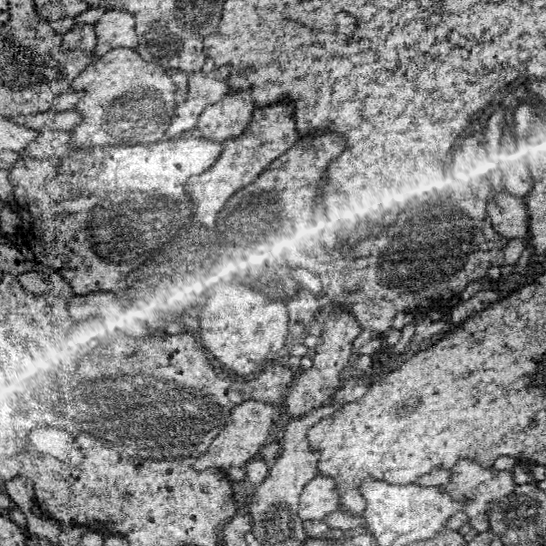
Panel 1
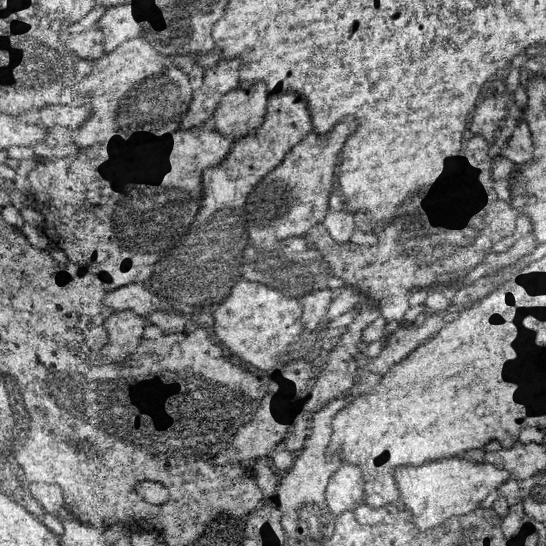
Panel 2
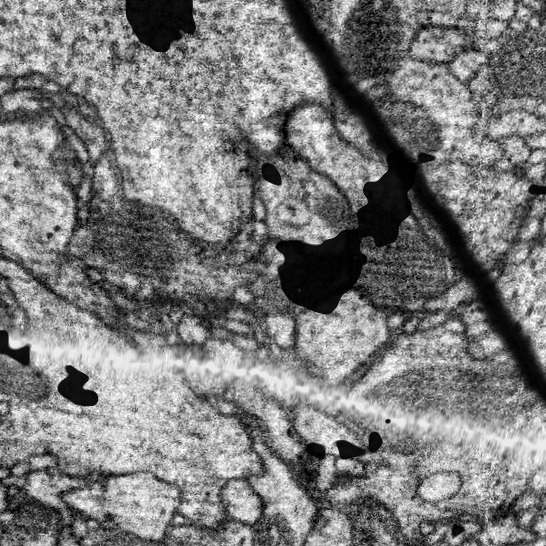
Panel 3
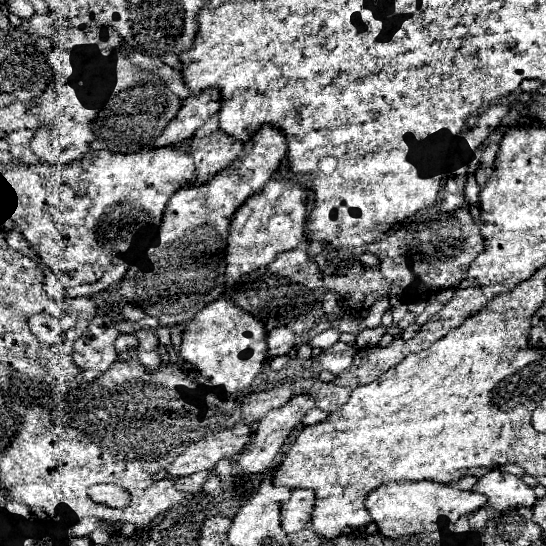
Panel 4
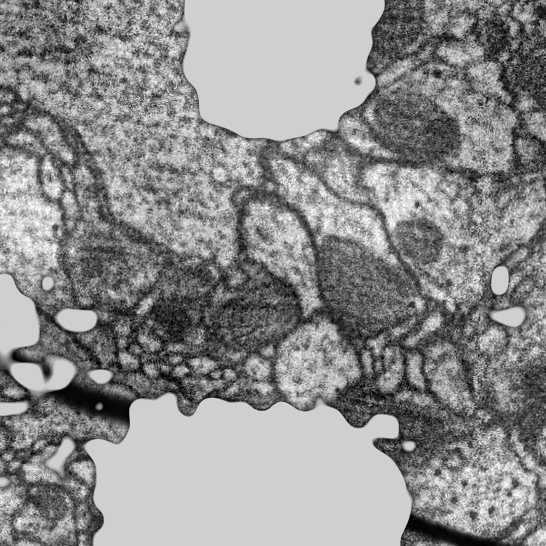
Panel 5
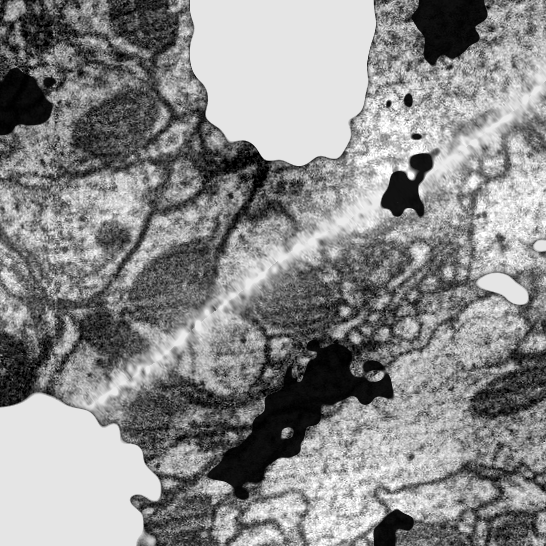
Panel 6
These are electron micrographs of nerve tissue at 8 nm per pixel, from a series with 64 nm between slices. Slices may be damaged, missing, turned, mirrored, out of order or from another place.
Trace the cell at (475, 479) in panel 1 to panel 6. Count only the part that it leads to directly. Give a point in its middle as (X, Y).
(518, 495)

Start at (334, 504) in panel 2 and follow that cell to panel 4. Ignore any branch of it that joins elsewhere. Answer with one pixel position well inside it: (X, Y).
(297, 513)

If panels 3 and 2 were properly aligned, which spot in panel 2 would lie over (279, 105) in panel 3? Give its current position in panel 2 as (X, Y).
(309, 101)

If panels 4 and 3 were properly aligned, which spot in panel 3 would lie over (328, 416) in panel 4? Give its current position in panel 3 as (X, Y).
(216, 409)

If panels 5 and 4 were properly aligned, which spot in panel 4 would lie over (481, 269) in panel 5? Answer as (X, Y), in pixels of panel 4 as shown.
(58, 257)

